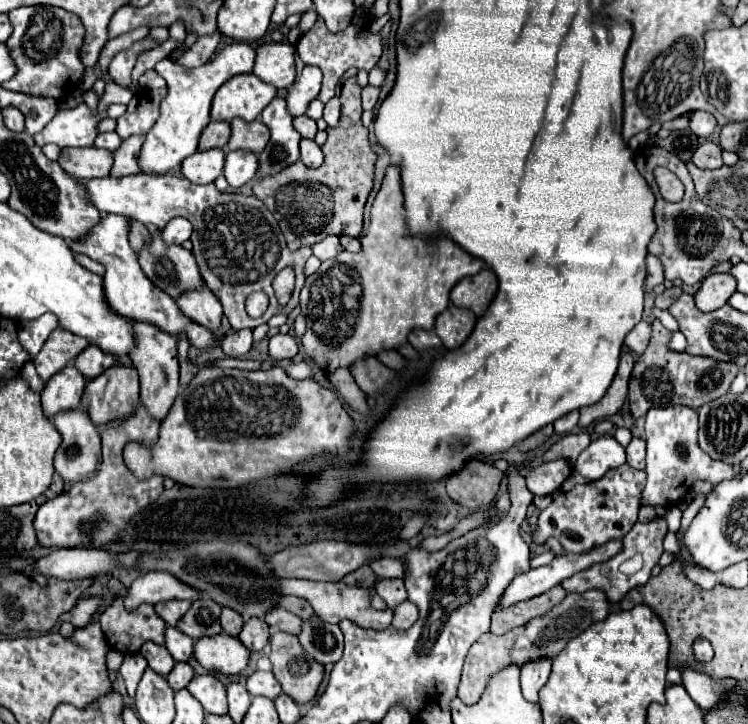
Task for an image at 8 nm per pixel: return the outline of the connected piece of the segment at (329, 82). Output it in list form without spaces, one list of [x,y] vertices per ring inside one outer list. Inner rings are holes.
[[[317,19],[317,23],[313,25],[313,29],[307,31],[299,39],[297,53],[303,59],[303,63],[317,65],[323,71],[323,85],[321,85],[321,91],[319,91],[317,99],[323,101],[323,103],[327,103],[335,95],[335,85],[337,85],[339,77],[347,69],[351,69],[351,67],[357,67],[359,71],[361,69],[371,71],[375,67],[375,63],[379,61],[379,57],[383,53],[383,47],[381,47],[381,37],[379,35],[367,35],[367,33],[363,33],[363,29],[357,29],[353,25],[349,25],[341,33],[329,33],[327,27],[325,27],[325,23],[321,19]]]

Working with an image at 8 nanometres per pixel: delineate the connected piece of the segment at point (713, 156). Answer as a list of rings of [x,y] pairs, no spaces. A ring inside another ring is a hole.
[[[703,143],[693,155],[693,163],[701,169],[719,169],[723,167],[723,157],[721,157],[721,147],[715,143]]]

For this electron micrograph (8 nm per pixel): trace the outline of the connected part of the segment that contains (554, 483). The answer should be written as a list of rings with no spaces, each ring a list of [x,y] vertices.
[[[555,459],[555,461],[547,461],[541,463],[537,467],[531,467],[527,471],[527,489],[533,495],[551,495],[555,493],[563,481],[571,475],[571,463],[567,459]]]

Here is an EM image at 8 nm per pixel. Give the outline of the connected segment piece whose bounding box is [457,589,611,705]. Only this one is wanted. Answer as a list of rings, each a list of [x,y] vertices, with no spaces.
[[[591,589],[585,593],[569,593],[559,605],[555,605],[543,617],[537,617],[523,627],[511,629],[505,635],[495,635],[495,633],[481,635],[467,653],[457,697],[465,705],[477,703],[481,693],[485,691],[487,679],[495,671],[499,671],[501,667],[505,667],[509,663],[523,665],[525,661],[537,659],[537,657],[557,657],[557,653],[567,645],[569,639],[577,637],[581,631],[585,631],[593,623],[603,621],[609,613],[611,613],[611,601],[607,601],[607,595],[603,595],[599,589]]]

